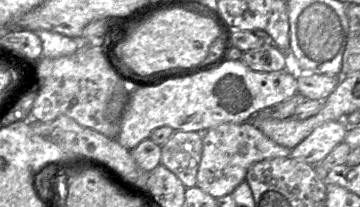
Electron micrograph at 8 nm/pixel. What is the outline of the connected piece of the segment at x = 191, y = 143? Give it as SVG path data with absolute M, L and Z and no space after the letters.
M176 131L161 147L161 164L174 173L186 188L195 187L203 151L203 133Z

